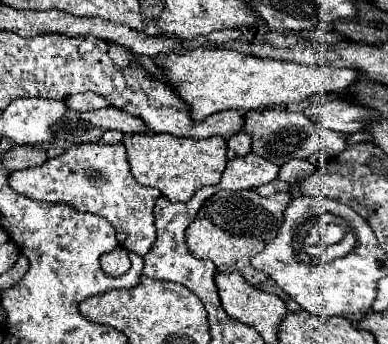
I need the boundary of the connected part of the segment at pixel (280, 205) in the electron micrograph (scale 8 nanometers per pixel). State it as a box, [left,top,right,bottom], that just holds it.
[186,189,290,285]

